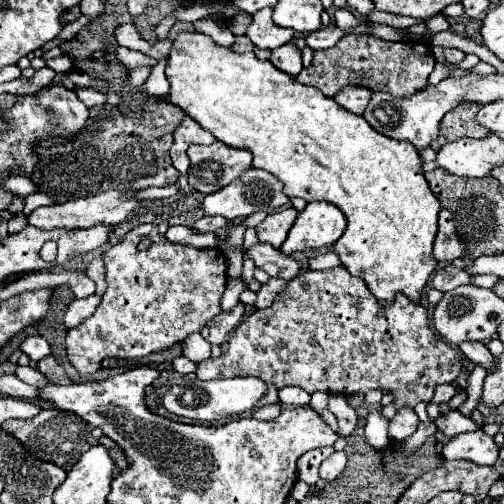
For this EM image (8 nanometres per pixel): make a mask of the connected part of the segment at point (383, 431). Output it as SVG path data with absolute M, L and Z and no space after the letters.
M379 411L369 413L367 425L365 425L365 439L377 451L385 449L391 443L391 439L387 437L387 425L389 425L389 421L385 417L381 417Z

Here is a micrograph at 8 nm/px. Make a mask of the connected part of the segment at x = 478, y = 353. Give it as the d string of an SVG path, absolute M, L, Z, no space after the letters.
M465 341L465 343L461 343L461 351L463 351L475 365L485 367L487 373L491 373L491 371L495 369L495 357L489 353L489 349L487 349L483 343Z

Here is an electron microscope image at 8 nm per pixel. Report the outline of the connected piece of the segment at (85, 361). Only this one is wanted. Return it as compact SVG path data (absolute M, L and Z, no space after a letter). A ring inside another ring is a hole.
M139 225L129 231L121 243L103 253L103 261L107 269L107 291L103 295L103 301L91 317L87 317L75 329L69 329L65 339L67 359L79 375L89 375L101 369L101 361L105 357L143 357L155 351L169 349L175 343L183 343L191 333L199 333L213 315L221 313L219 299L227 285L227 261L223 253L215 247L197 249L191 245L169 243L159 237L157 225ZM141 239L149 239L151 247L145 251L137 251Z

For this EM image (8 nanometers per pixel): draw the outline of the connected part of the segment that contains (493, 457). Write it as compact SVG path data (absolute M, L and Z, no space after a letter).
M481 429L469 431L469 433L459 433L449 443L443 445L443 459L455 461L455 459L465 459L473 461L477 465L493 465L497 461L499 449L495 447L495 441L485 435Z

